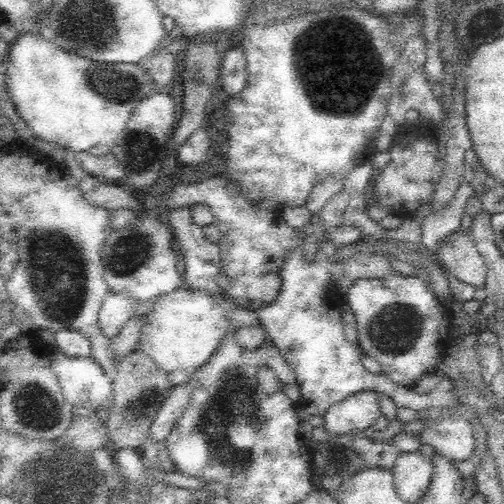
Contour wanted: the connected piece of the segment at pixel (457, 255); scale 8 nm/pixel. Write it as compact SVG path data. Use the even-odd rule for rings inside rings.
M458 230L442 238L438 248L442 267L465 284L482 289L487 278L484 259L469 233Z

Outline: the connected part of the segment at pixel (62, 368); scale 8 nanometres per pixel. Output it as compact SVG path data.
M58 348L49 359L65 400L75 410L92 413L102 406L111 407L113 384L97 362L90 357L70 358Z

